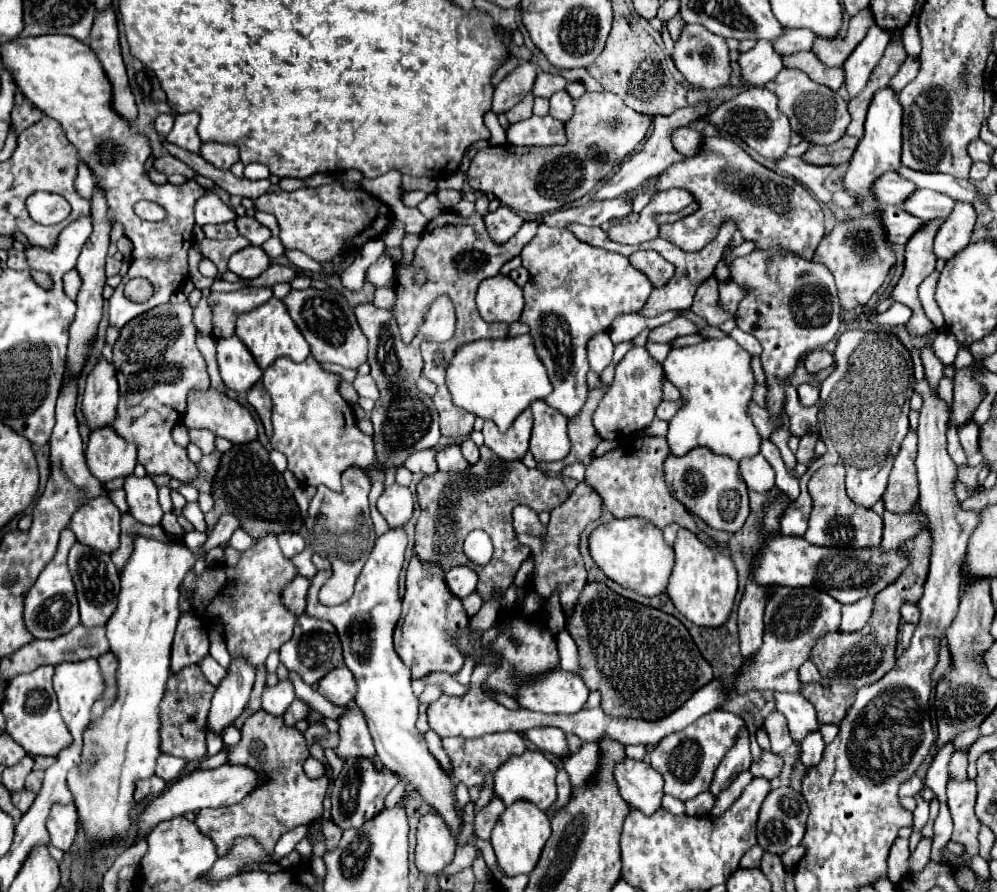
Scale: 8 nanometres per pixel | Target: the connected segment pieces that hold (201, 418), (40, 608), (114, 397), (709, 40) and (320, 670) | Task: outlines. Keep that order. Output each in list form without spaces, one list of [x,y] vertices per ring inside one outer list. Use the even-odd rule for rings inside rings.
[[[213,388],[209,390],[191,390],[187,396],[187,410],[183,416],[183,424],[187,428],[203,428],[213,432],[215,436],[223,436],[227,440],[231,440],[233,444],[241,444],[241,442],[251,442],[257,438],[257,424],[251,416],[251,412],[241,406],[237,400],[229,398],[227,394],[221,394]]]
[[[69,528],[61,530],[61,540],[59,540],[55,558],[45,566],[45,570],[39,574],[37,582],[31,586],[31,590],[25,596],[23,622],[33,638],[57,638],[67,634],[71,628],[79,624],[79,606],[77,606],[75,586],[67,568],[67,552],[71,544],[75,544],[75,540],[77,538]]]
[[[105,358],[87,376],[87,386],[83,392],[83,414],[89,430],[109,426],[117,416],[119,386],[115,378],[113,364],[107,364]]]
[[[685,24],[681,30],[679,40],[675,42],[673,54],[671,54],[677,70],[693,84],[693,86],[701,86],[707,90],[715,90],[715,88],[723,88],[729,84],[729,74],[731,74],[731,66],[729,66],[729,48],[725,44],[725,38],[709,32],[705,26],[701,24]]]
[[[307,614],[297,618],[293,638],[281,646],[279,654],[281,654],[281,662],[285,664],[285,668],[295,670],[307,684],[319,682],[327,672],[331,672],[337,666],[343,666],[341,642],[333,626],[329,622],[319,622],[317,618],[309,618]]]

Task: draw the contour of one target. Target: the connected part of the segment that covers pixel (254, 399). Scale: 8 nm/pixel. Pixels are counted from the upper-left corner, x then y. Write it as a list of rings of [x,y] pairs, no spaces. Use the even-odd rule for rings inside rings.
[[[257,382],[257,386],[253,386],[253,390],[249,390],[247,402],[257,410],[259,418],[261,418],[261,422],[265,426],[265,432],[271,438],[271,434],[273,434],[273,430],[271,430],[271,398],[265,392],[261,382]]]

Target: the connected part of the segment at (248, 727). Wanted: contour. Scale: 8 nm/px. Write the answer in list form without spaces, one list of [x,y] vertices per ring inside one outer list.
[[[265,710],[251,714],[241,726],[241,740],[235,746],[225,746],[227,764],[249,766],[255,772],[263,772],[261,784],[249,792],[239,804],[201,810],[195,824],[209,834],[217,846],[217,854],[225,856],[233,848],[235,838],[253,838],[267,854],[273,852],[277,840],[301,824],[311,824],[323,814],[323,798],[327,790],[327,776],[309,778],[303,772],[303,762],[309,756],[303,734],[297,728],[285,726],[281,716],[271,716]]]

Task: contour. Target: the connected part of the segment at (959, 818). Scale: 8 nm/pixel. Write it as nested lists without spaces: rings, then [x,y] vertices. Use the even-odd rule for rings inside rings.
[[[949,778],[949,782],[947,782],[947,804],[949,804],[951,816],[955,822],[955,830],[953,830],[951,840],[965,846],[963,856],[967,858],[967,862],[979,854],[977,834],[979,834],[981,822],[973,810],[975,796],[977,796],[975,780]]]

